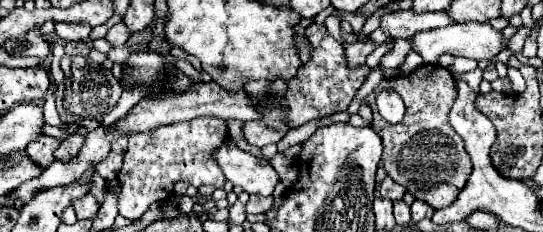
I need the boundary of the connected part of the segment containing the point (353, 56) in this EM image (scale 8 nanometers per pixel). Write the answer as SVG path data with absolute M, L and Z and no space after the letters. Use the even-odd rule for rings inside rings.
M368 39L366 43L344 43L344 51L346 51L346 61L348 65L354 69L354 67L360 67L366 63L366 57L376 49L376 45Z

